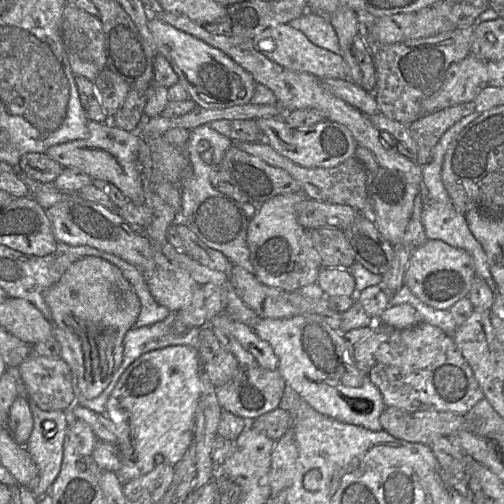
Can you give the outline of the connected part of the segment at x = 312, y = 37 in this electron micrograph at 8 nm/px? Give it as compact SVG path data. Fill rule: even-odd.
M307 10L287 24L303 32L313 44L341 55L336 32L326 16Z

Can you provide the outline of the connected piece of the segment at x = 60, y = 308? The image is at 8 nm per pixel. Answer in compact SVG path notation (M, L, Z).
M86 257L71 265L60 280L45 291L44 298L74 354L81 394L86 399L97 397L122 362L122 343L140 313L139 298L120 270L98 257Z

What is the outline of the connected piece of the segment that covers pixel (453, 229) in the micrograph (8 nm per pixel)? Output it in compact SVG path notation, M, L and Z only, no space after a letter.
M474 111L469 115L461 118L450 128L448 128L432 150L432 156L429 162L422 166L423 186L428 190L429 197L432 200L432 203L430 205L425 204L421 216L427 239L442 240L445 243L453 247L463 249L468 253L475 252L476 256L482 255L484 249L481 243L474 237L474 235L470 231L464 214L462 214L452 203L451 198L443 184L442 167L446 151L451 142L456 138L459 132L470 122L476 119L479 114L480 113L478 113L477 111Z

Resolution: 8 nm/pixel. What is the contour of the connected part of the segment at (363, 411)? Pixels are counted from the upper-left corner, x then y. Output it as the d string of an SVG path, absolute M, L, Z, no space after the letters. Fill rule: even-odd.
M319 314L291 318L262 318L253 327L278 357L278 371L287 386L319 413L371 431L383 430L380 416L386 409L379 389L357 369L345 351L342 333L331 329Z

